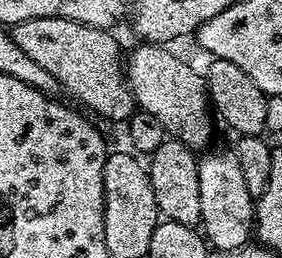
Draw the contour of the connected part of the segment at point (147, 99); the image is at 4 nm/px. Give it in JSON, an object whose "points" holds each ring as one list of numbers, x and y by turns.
{"points":[[145,42,139,43,137,46,139,48,131,56,129,53,128,63,124,68,126,78,130,81,130,90,134,93,135,105,141,111,160,118,160,122,173,139,186,144,192,150,199,150,198,148,202,147,205,149,207,147,205,144,209,142,210,135,214,132,214,124,210,121,212,105,206,91,205,75,199,69,197,72,192,65,185,64,176,53,169,52,171,50,169,47]]}

